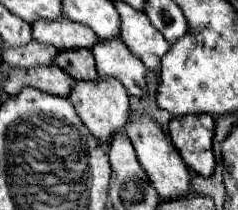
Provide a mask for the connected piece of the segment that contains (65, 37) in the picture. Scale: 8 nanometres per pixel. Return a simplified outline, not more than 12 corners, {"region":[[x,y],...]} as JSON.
{"region":[[65,16],[31,24],[57,50],[91,48],[97,34]]}

